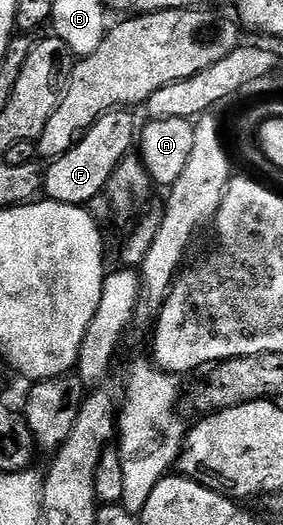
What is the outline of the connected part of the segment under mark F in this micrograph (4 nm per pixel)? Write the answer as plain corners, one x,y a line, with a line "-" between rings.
115,110
104,113
104,115
82,135
78,144
72,146
72,150
68,150
60,158
49,161
48,167
45,169
42,177
45,199
55,200
61,204
77,204
79,206
89,205
89,200
94,200
97,196
99,199
99,197
105,193
106,184
112,178
116,166
120,166
122,159
131,155
132,149
135,147
136,124
134,128
134,116
132,113
133,111
130,110

